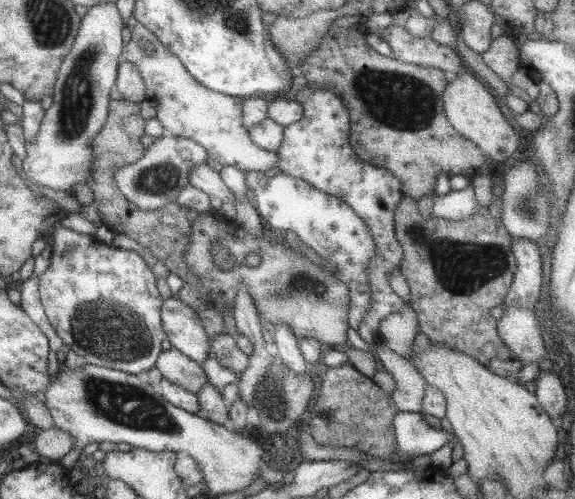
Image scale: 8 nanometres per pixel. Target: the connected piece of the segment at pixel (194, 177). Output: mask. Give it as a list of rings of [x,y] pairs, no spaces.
[[[204,162],[190,170],[188,184],[198,188],[198,190],[202,190],[208,197],[214,196],[214,198],[218,198],[222,203],[228,202],[229,205],[234,205],[234,200],[236,200],[234,193],[220,179],[219,172],[216,172]]]

